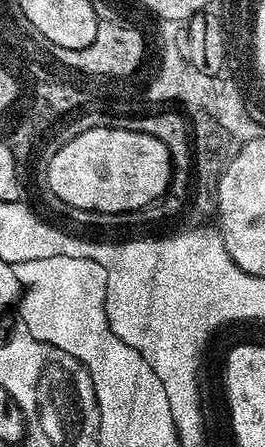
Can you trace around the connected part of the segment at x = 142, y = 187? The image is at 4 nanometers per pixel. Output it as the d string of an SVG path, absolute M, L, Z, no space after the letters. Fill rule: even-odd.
M124 128L88 129L52 157L47 188L67 208L108 214L136 212L166 195L171 172L168 149L156 137Z

